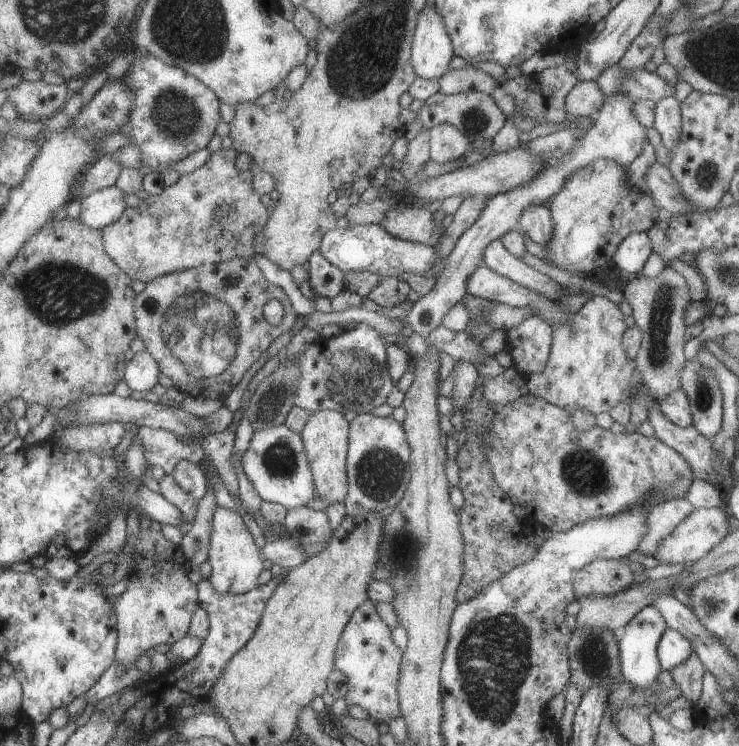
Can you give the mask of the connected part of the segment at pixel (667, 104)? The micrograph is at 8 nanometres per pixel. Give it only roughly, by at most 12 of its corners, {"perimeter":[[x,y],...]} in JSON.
{"perimeter":[[655,102],[653,128],[671,150],[681,134],[680,102]]}

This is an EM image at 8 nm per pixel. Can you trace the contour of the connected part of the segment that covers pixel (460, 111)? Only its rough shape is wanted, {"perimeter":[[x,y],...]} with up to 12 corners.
{"perimeter":[[437,92],[424,100],[408,141],[437,124],[482,143],[506,121],[491,96]]}

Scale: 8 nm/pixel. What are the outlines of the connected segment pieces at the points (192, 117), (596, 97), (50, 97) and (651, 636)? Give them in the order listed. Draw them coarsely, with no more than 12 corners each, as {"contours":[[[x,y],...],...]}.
{"contours":[[[144,51],[121,132],[159,172],[202,148],[221,121],[210,88]],[[579,80],[565,95],[569,118],[591,117],[605,96],[596,80]],[[21,80],[6,100],[19,117],[41,121],[62,110],[64,83]],[[651,605],[617,641],[621,680],[647,688],[662,675],[656,646],[667,624]]]}

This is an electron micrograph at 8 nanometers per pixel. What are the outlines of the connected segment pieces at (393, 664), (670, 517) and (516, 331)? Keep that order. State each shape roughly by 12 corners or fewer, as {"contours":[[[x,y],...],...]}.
{"contours":[[[372,601],[334,650],[344,701],[375,724],[400,715],[402,650]],[[686,499],[659,502],[645,516],[647,536],[633,557],[655,552],[693,506]],[[530,314],[506,330],[504,350],[527,378],[548,359],[552,328]]]}

